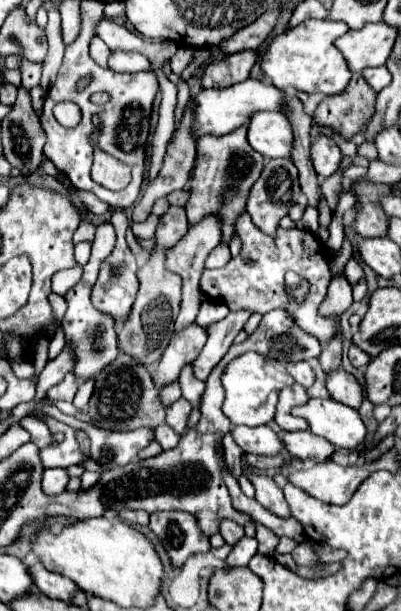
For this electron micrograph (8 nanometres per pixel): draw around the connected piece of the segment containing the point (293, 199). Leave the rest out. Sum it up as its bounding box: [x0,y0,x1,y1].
[246,158,300,238]

